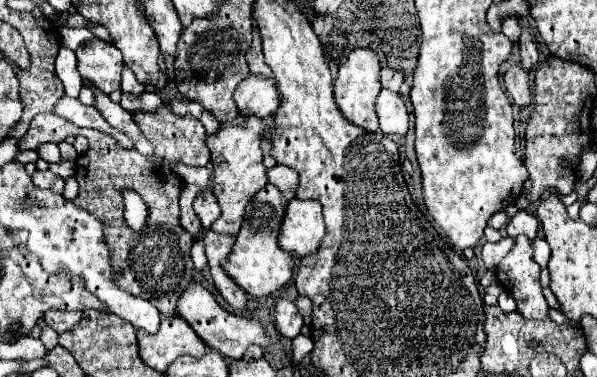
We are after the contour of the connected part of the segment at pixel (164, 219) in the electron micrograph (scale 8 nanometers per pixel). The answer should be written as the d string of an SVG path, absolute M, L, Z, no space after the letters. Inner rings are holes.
M163 106L159 112L135 112L133 119L153 145L153 156L143 156L135 148L127 150L113 136L93 128L77 128L51 112L37 114L19 144L21 150L35 150L45 142L57 144L71 134L83 134L89 140L89 150L77 158L75 178L79 182L79 196L75 198L75 204L87 212L95 212L103 220L107 228L107 246L111 246L113 252L115 282L123 290L149 300L161 314L175 316L183 290L193 282L191 246L195 238L179 222L179 194L185 182L173 166L179 162L185 166L207 166L211 162L211 152L205 144L205 128L193 116L181 118ZM127 190L137 192L147 204L149 214L143 232L127 228L123 218L121 196Z

